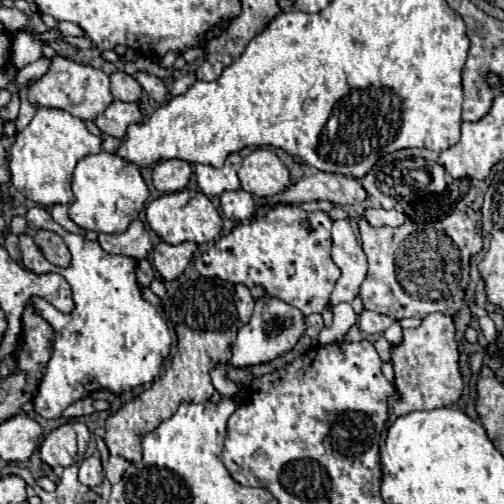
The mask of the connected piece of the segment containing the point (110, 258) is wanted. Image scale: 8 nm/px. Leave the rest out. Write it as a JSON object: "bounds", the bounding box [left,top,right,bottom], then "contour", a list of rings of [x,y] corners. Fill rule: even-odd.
{"bounds":[20,208,172,418],"contour":[[[30,208],[26,220],[30,228],[52,230],[62,236],[72,252],[70,268],[58,268],[44,258],[32,236],[20,236],[20,250],[26,268],[36,274],[56,272],[64,276],[72,288],[76,304],[74,312],[66,316],[44,298],[32,298],[36,312],[56,330],[54,354],[46,366],[46,374],[34,398],[36,412],[44,418],[58,418],[66,406],[84,398],[84,392],[90,394],[94,390],[108,388],[116,394],[122,394],[152,382],[160,372],[162,362],[170,354],[172,338],[162,306],[148,304],[140,294],[140,286],[136,284],[136,260],[108,254],[100,248],[98,242],[90,242],[84,236],[66,232],[44,208]]]}

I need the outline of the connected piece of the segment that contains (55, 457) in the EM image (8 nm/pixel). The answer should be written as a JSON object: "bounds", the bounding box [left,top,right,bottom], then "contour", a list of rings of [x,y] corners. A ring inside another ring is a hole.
{"bounds":[40,420,90,466],"contour":[[[74,420],[66,422],[60,428],[52,430],[42,446],[40,446],[40,458],[48,466],[72,466],[78,460],[84,458],[84,450],[88,446],[90,432],[86,424]]]}

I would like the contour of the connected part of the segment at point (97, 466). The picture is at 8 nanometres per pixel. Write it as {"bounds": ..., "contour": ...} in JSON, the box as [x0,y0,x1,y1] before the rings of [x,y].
{"bounds":[78,456,102,488],"contour":[[[90,456],[90,458],[84,458],[80,462],[80,474],[78,474],[80,482],[94,488],[94,486],[100,486],[102,484],[102,464],[100,464],[100,458],[98,456]]]}

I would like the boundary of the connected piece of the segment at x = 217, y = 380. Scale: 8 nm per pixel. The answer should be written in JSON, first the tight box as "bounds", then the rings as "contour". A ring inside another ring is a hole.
{"bounds":[210,364,238,398],"contour":[[[218,364],[218,366],[210,372],[210,376],[212,376],[214,388],[216,388],[222,396],[226,396],[226,398],[236,396],[238,386],[236,386],[232,380],[228,380],[228,376],[226,376],[226,364]]]}

